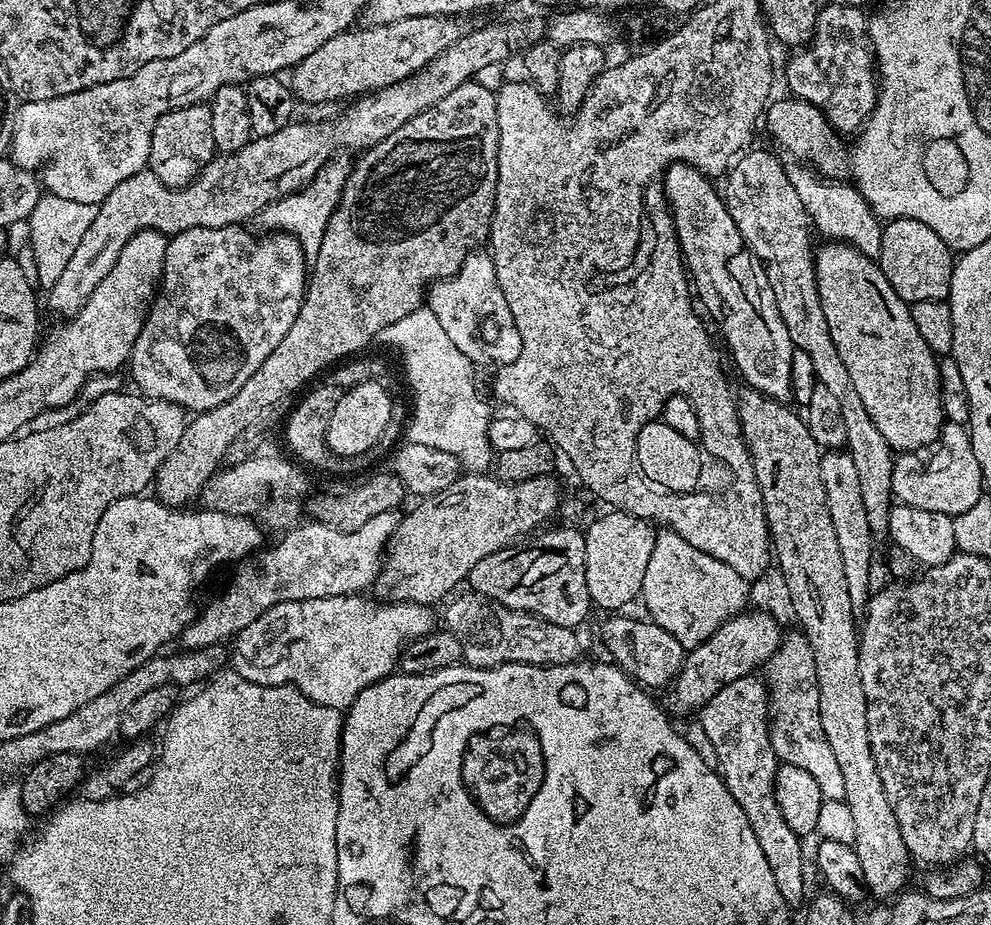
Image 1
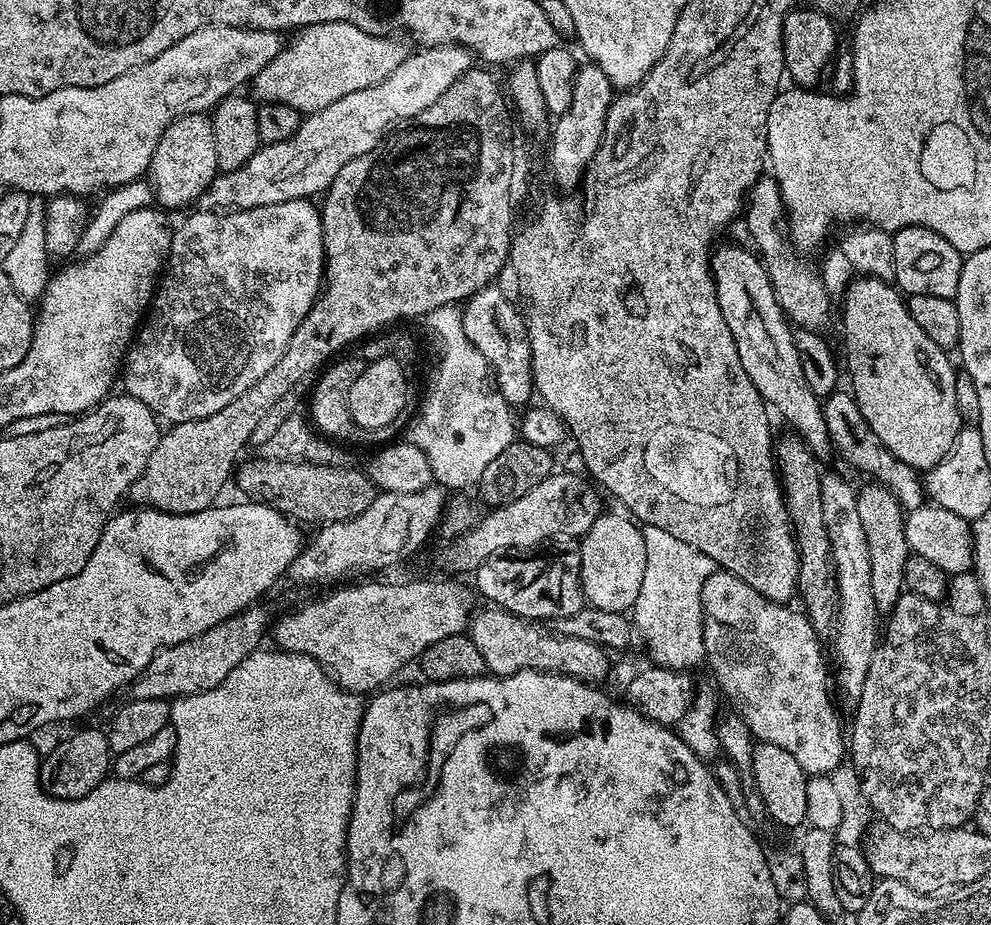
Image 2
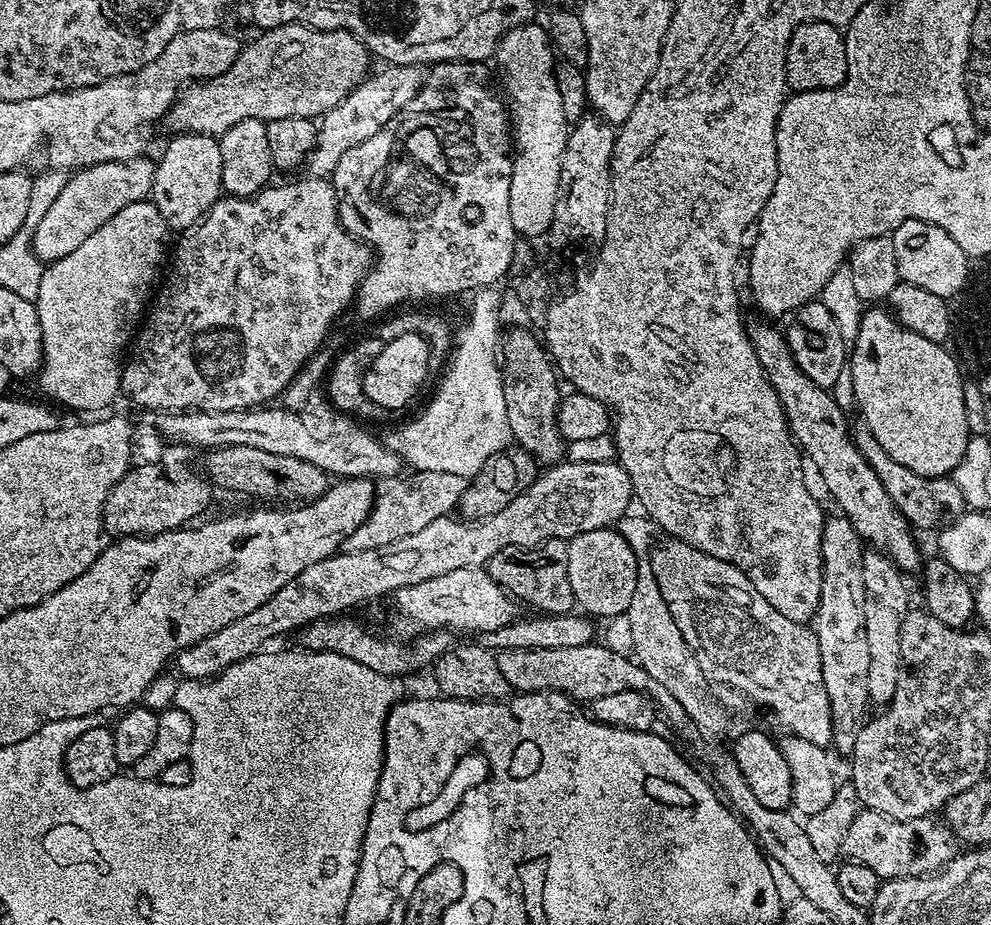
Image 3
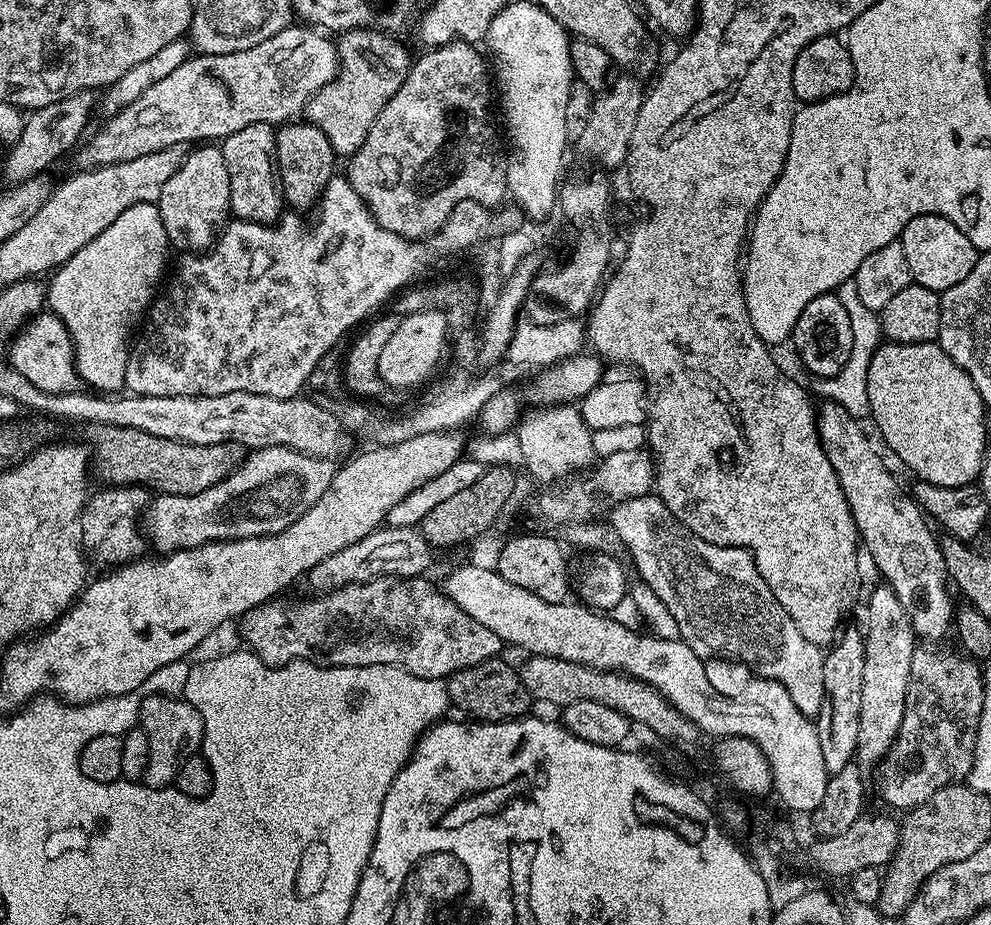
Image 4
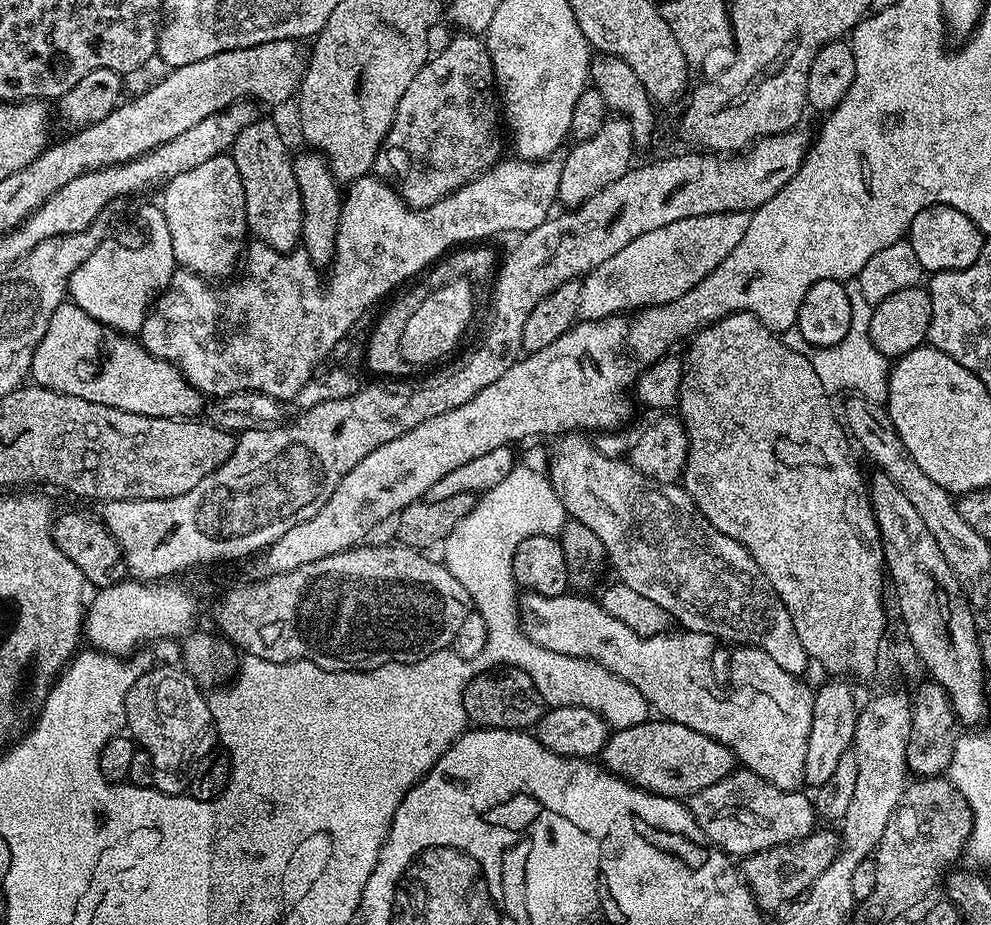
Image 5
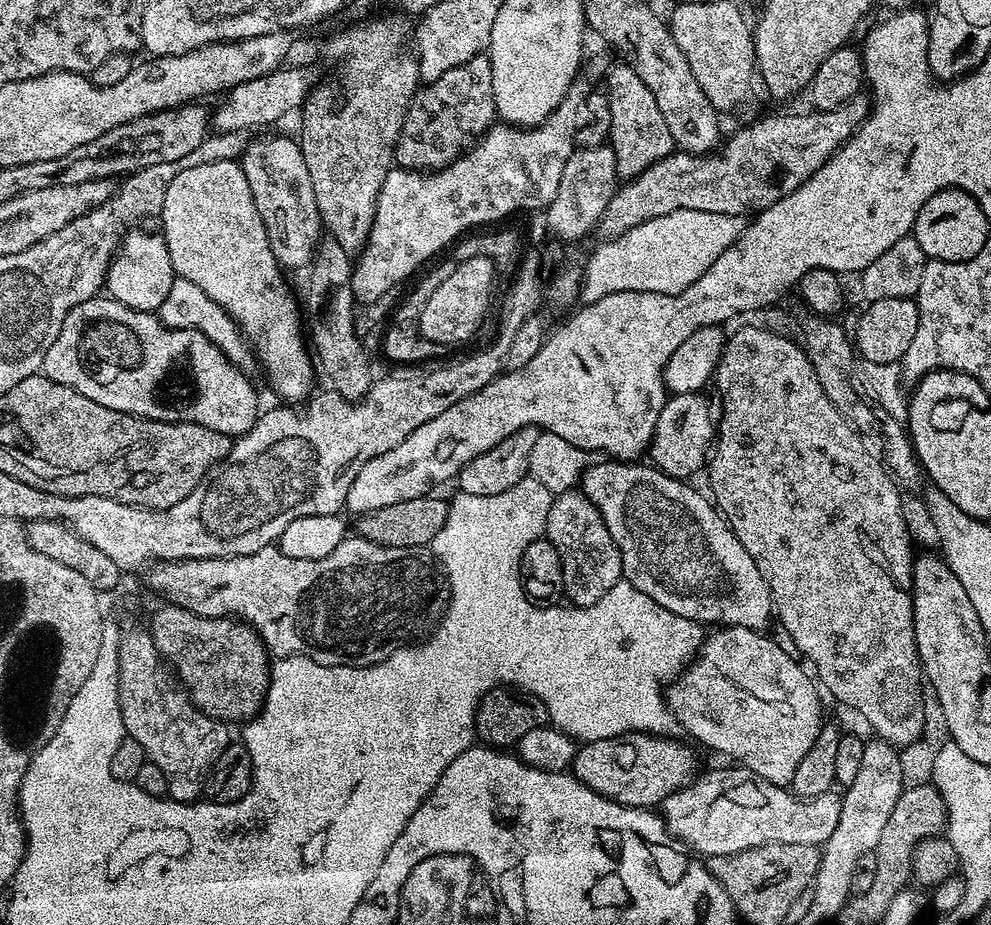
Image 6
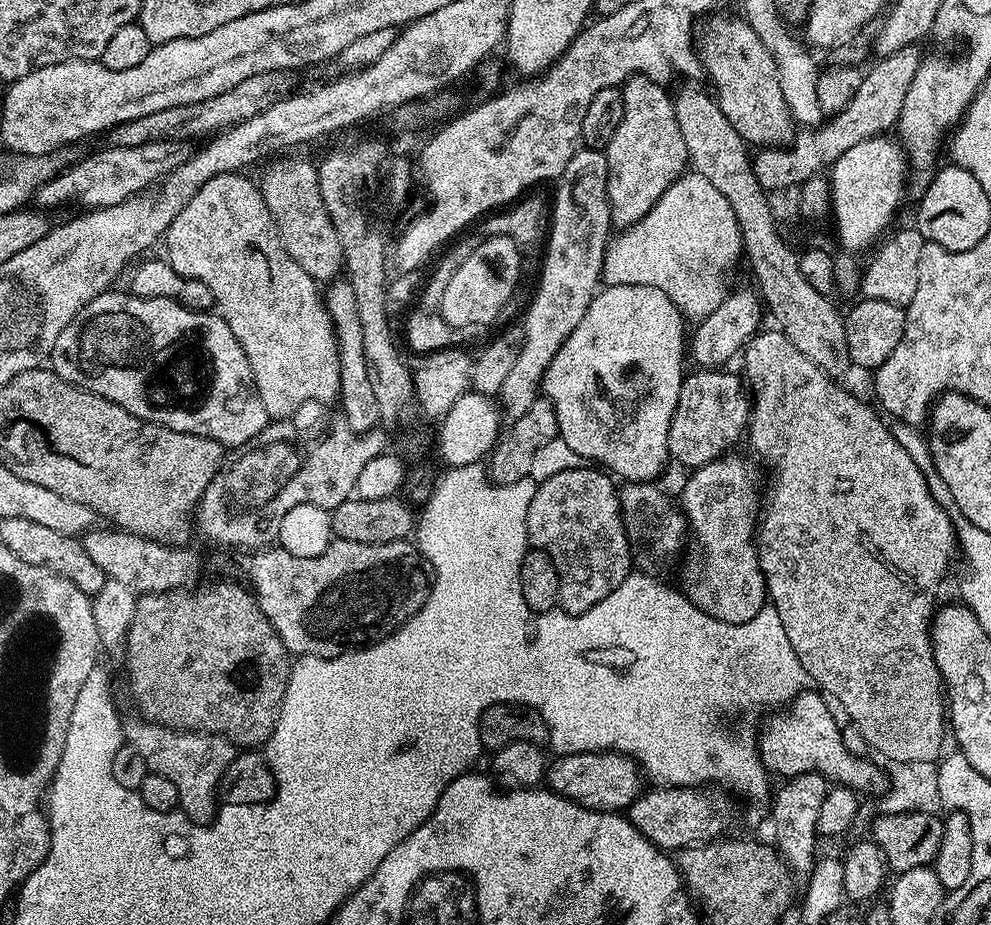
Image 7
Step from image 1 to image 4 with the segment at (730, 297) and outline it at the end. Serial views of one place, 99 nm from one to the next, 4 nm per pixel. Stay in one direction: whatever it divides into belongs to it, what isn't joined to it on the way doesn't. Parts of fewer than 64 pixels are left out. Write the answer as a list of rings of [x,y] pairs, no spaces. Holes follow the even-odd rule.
[[[825,399],[819,405],[816,429],[834,472],[838,474],[863,551],[864,548],[868,551],[869,558],[884,575],[883,583],[892,587],[898,602],[902,602],[906,618],[910,618],[917,637],[924,642],[943,641],[940,639],[954,628],[954,603],[950,581],[944,570],[940,540],[932,533],[929,517],[924,515],[909,493],[908,496],[904,493],[903,486],[884,465],[883,458],[876,453],[860,424],[857,417],[834,400]]]

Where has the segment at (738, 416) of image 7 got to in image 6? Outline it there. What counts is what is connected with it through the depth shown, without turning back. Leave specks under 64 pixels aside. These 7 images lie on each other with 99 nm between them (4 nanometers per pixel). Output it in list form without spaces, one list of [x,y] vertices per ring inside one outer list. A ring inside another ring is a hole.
[[[700,392],[672,394],[665,399],[662,414],[658,414],[658,426],[654,426],[650,460],[655,467],[676,480],[687,481],[696,471],[705,467],[718,432],[718,424],[712,420],[712,408]]]

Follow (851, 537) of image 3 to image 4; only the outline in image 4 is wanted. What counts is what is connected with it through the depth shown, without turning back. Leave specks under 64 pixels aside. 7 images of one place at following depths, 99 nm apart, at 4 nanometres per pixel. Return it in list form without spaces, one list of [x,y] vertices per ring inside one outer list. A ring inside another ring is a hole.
[[[845,627],[824,653],[824,705],[815,721],[818,746],[822,746],[822,762],[832,776],[856,760],[858,717],[862,711],[862,666],[864,665],[865,633]]]

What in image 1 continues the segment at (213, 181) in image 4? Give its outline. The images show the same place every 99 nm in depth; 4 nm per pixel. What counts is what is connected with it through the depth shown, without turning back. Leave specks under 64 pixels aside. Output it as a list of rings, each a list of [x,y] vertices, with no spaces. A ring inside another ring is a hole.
[[[207,103],[175,108],[158,118],[150,138],[148,168],[167,188],[184,188],[214,159],[216,147],[210,130],[211,107]]]

